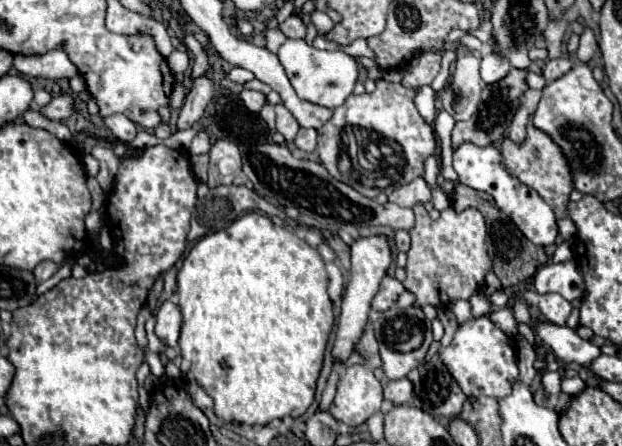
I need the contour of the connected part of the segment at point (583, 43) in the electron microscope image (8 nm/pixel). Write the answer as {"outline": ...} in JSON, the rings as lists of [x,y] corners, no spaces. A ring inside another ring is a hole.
{"outline":[[[585,26],[581,36],[579,36],[579,48],[577,48],[577,56],[579,60],[583,62],[589,62],[593,56],[595,56],[595,50],[597,50],[597,40],[595,40],[595,32]]]}

